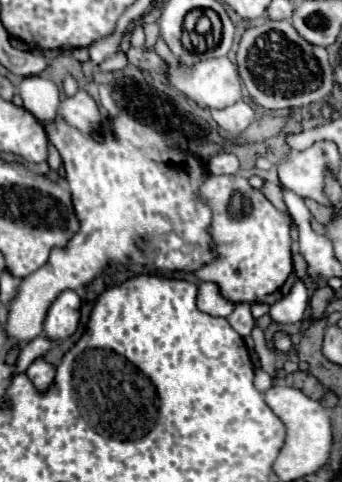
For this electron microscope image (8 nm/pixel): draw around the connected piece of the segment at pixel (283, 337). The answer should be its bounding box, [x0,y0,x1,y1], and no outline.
[274,331,294,355]

